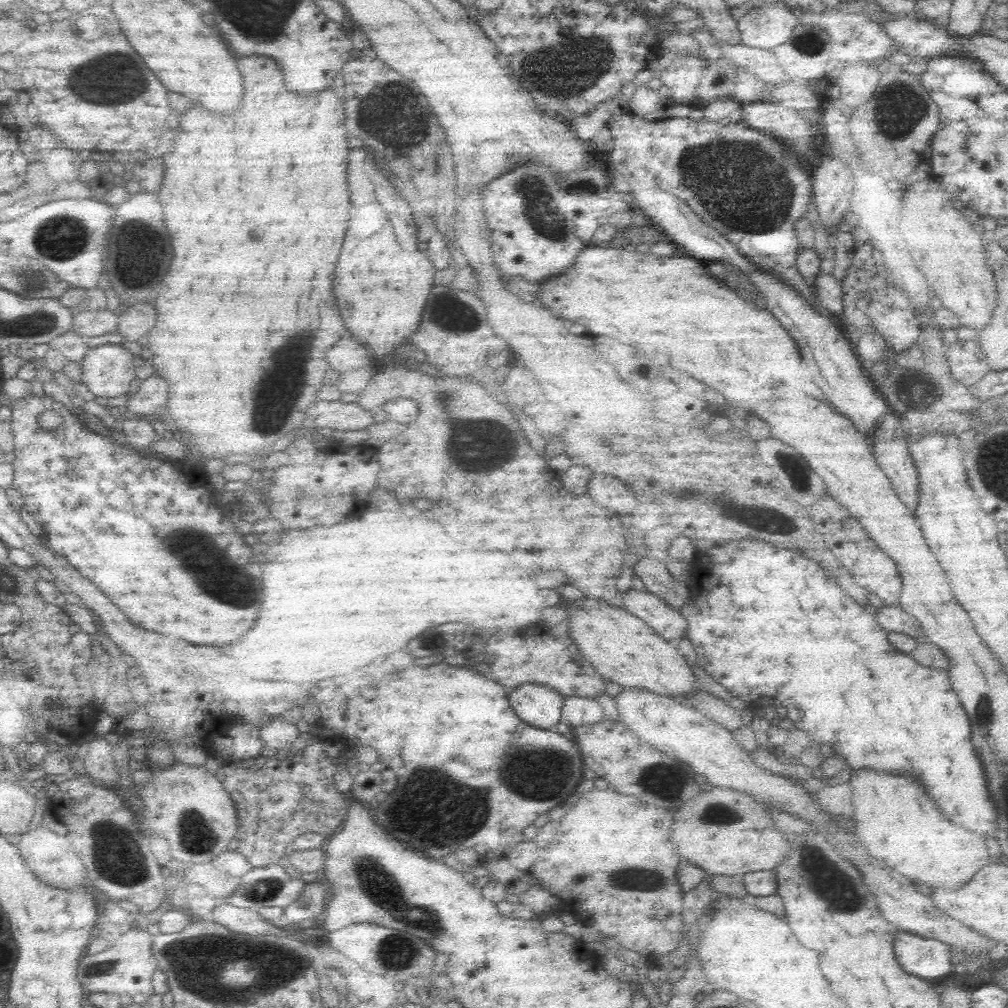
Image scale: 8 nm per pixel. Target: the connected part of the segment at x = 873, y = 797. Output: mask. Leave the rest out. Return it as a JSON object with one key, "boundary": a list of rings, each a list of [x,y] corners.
{"boundary":[[[858,770],[852,776],[851,785],[854,796],[852,798],[852,818],[855,822],[855,832],[857,836],[860,836],[860,842],[868,848],[868,852],[874,858],[884,860],[890,868],[894,868],[896,872],[900,872],[908,880],[922,884],[922,886],[928,886],[928,888],[934,888],[934,890],[936,888],[960,890],[960,886],[970,882],[970,878],[974,878],[974,874],[978,870],[982,870],[982,866],[988,864],[988,856],[994,860],[994,850],[990,846],[986,846],[986,842],[982,842],[982,838],[978,838],[976,834],[966,832],[962,828],[956,828],[952,822],[948,822],[942,816],[942,812],[934,808],[932,798],[926,794],[922,784],[918,784],[916,780],[896,776],[896,774],[886,774],[886,772]]]}

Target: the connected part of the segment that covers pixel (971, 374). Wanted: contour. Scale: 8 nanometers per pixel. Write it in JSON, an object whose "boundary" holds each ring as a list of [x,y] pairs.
{"boundary":[[[958,344],[946,346],[948,349],[945,353],[946,366],[953,377],[963,385],[967,387],[975,385],[989,371],[982,352],[966,354],[966,350],[962,350]]]}

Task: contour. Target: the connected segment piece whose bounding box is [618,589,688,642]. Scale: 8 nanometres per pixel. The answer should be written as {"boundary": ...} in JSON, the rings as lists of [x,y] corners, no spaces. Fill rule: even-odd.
{"boundary":[[[631,589],[630,592],[619,595],[618,604],[633,616],[644,620],[658,636],[667,641],[678,641],[686,637],[686,618],[652,593],[646,593],[643,589]]]}

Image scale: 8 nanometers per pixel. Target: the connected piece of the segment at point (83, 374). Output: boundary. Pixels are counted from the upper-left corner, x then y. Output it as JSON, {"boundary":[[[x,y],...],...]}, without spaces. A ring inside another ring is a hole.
{"boundary":[[[106,345],[92,348],[77,367],[74,376],[84,383],[94,396],[100,398],[127,396],[131,383],[136,378],[135,363],[133,362],[135,353],[136,349],[128,345]]]}

